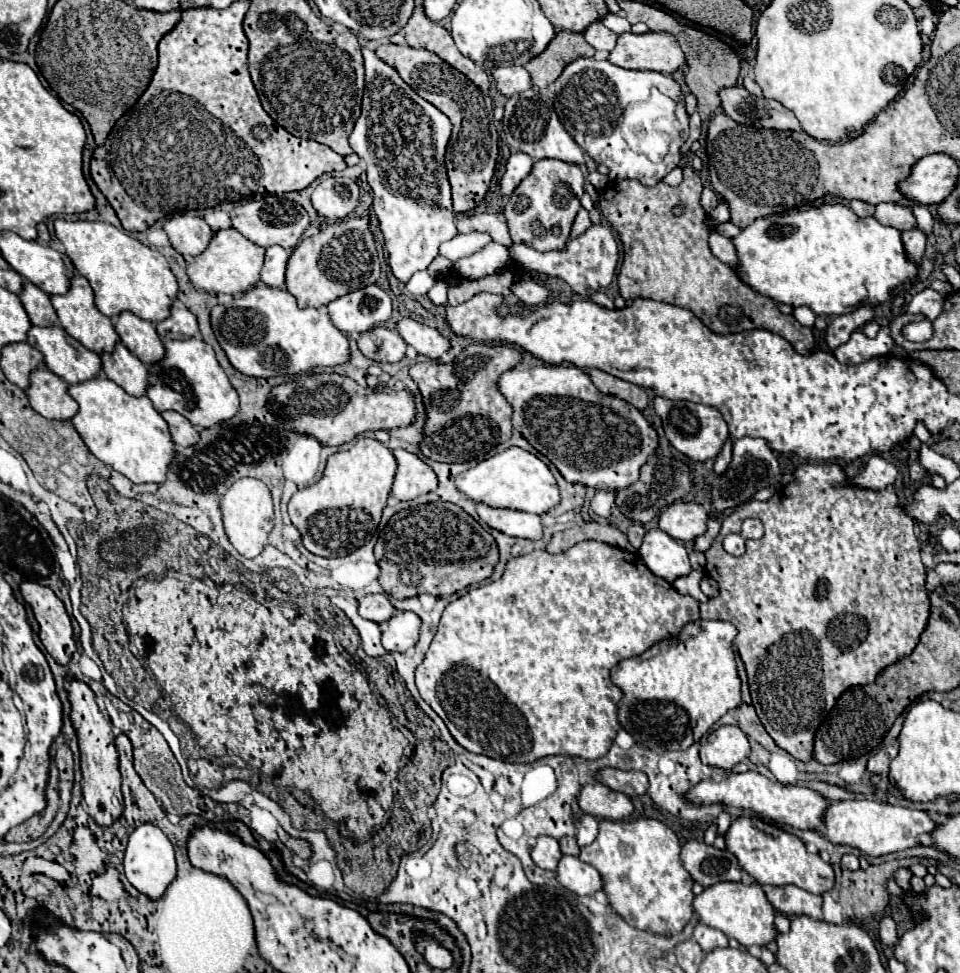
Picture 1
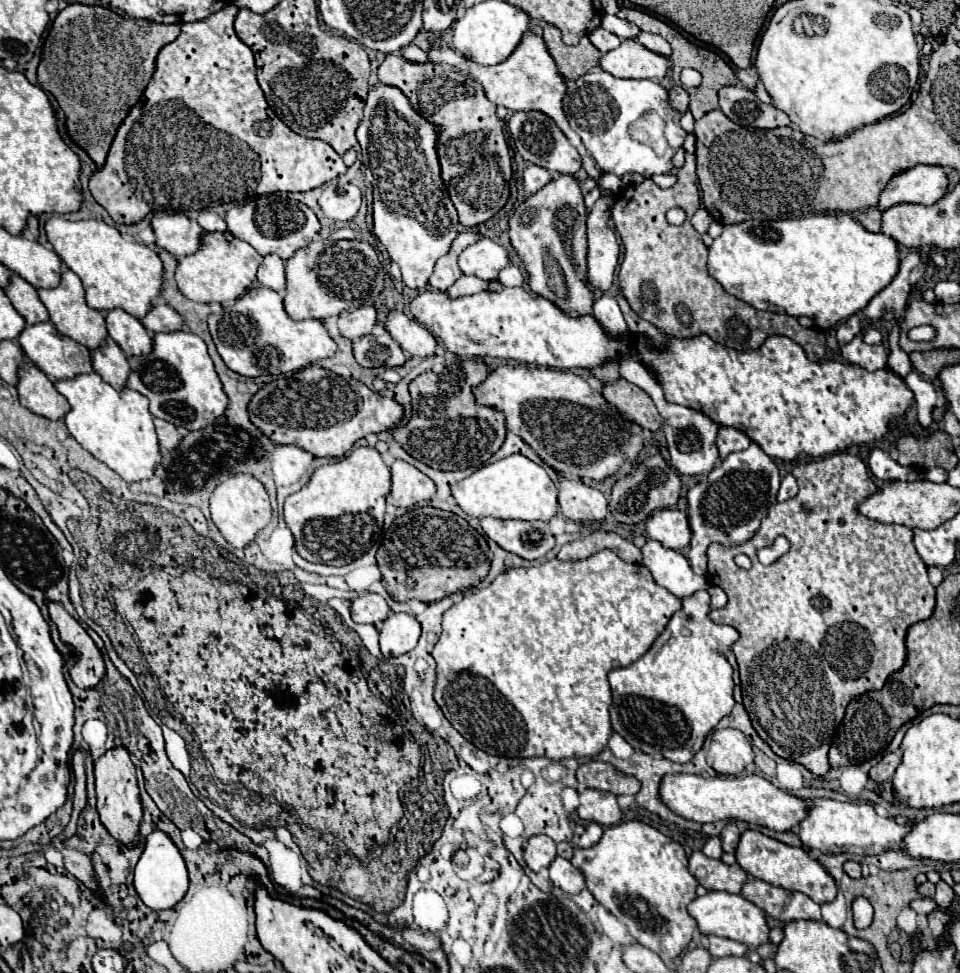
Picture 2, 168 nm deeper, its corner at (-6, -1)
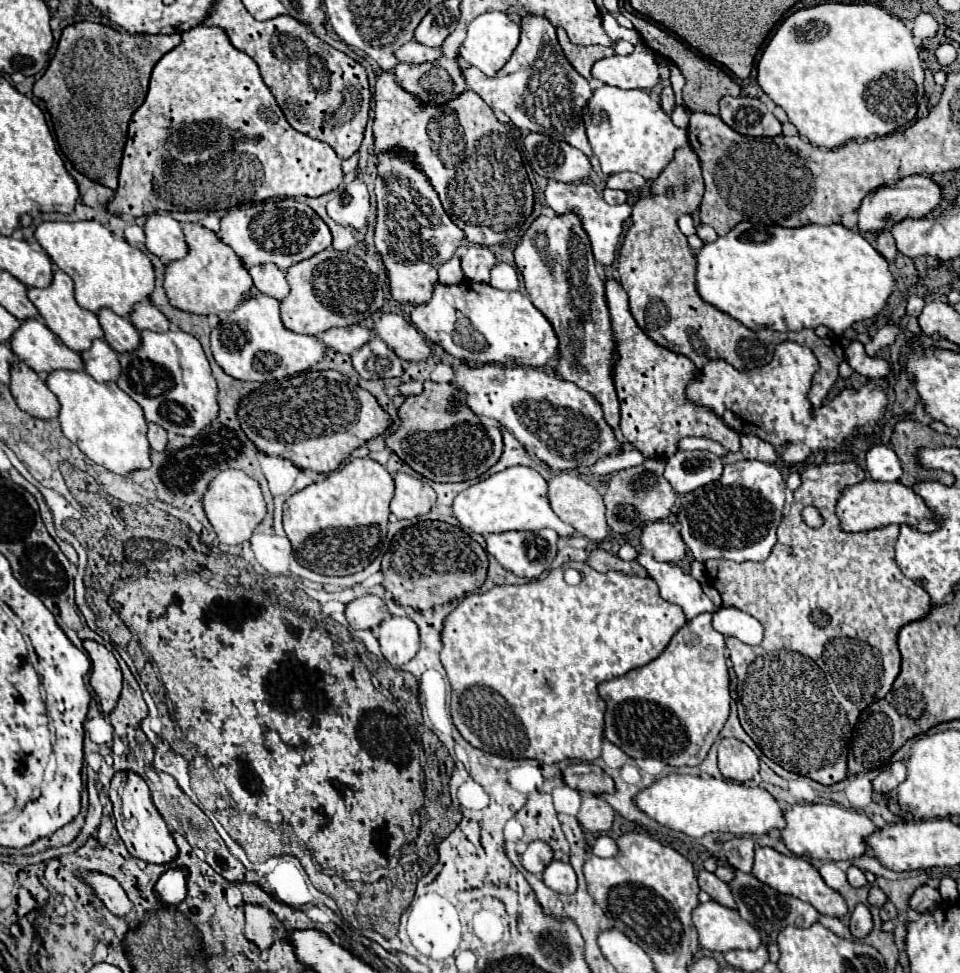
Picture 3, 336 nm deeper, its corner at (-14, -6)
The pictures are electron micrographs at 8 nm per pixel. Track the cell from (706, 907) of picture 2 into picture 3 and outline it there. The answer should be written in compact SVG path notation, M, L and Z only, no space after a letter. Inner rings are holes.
M713 900L693 910L693 924L699 932L701 948L711 952L755 950L761 946L757 930L741 920L737 910L723 908Z

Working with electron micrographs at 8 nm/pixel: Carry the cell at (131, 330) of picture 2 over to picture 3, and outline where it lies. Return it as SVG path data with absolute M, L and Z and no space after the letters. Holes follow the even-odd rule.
M101 308L97 312L99 324L103 328L103 338L105 342L115 350L115 352L131 352L139 346L139 332L137 328L131 324L129 318L121 318L115 312L111 312L109 308Z

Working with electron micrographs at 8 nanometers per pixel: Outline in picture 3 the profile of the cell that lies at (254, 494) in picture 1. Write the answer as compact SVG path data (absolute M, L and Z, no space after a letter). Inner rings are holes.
M223 470L207 484L207 490L203 494L203 510L215 534L225 544L247 542L253 534L253 528L265 518L267 512L257 480L253 480L241 470Z

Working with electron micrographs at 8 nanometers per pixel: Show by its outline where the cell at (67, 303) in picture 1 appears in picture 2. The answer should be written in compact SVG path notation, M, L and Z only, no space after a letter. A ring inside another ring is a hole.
M63 267L63 275L61 275L61 285L55 287L55 289L39 289L39 297L41 301L45 303L49 315L51 315L51 323L57 327L59 333L71 337L73 341L89 347L91 351L93 349L99 349L105 345L109 333L107 333L107 323L105 323L105 317L97 311L97 309L91 309L85 301L85 289L83 289L83 283L79 279L79 275L75 275L71 269Z

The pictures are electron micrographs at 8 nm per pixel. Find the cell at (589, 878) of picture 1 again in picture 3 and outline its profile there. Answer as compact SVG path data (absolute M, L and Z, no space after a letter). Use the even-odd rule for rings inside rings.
M551 862L551 864L543 870L543 882L545 882L545 886L549 886L549 888L555 890L555 892L571 894L571 892L575 892L577 876L575 876L575 870L573 870L569 864Z

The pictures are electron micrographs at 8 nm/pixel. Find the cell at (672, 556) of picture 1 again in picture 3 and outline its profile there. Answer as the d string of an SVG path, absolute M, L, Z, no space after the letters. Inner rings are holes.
M639 552L635 562L639 562L657 582L663 600L683 608L687 622L703 612L717 612L717 606L703 594L699 582L679 566L657 562L649 552Z

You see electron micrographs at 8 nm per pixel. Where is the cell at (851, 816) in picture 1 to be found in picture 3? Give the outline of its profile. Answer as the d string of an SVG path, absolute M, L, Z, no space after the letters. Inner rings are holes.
M793 804L783 810L785 828L781 830L783 844L795 854L803 858L815 860L851 860L863 856L867 846L863 840L875 832L875 824L853 808L843 808L839 804Z

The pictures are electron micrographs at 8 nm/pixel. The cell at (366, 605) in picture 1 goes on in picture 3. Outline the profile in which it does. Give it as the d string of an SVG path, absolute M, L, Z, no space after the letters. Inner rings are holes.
M361 596L345 606L347 624L353 630L377 628L387 618L387 606L379 596Z

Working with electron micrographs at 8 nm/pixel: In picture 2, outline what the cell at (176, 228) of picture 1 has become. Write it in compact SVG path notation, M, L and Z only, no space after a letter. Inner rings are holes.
M155 213L151 219L151 227L155 231L157 245L169 251L173 257L195 253L201 247L203 235L207 233L195 219L189 219L183 213Z

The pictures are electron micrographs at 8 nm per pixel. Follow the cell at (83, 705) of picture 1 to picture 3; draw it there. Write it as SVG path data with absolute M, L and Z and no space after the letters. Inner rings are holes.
M135 772L115 774L115 778L111 780L109 798L113 802L113 812L115 812L119 836L123 838L131 856L141 858L145 862L153 862L153 864L169 864L177 858L179 848L175 844L171 828L167 826L163 816L157 812L157 808L151 800L149 786L141 776L137 776Z

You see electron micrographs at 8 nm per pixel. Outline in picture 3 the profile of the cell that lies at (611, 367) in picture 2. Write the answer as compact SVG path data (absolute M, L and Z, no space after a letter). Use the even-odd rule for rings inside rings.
M569 212L567 216L539 216L531 228L525 232L523 240L515 248L515 264L523 276L527 296L533 306L549 320L559 338L559 362L555 372L559 378L573 382L575 386L587 390L603 408L603 416L613 430L619 430L619 400L611 380L611 364L615 362L615 344L611 336L611 322L607 312L607 302L603 296L603 280L595 272L595 260L591 254L591 244L583 232L579 218Z

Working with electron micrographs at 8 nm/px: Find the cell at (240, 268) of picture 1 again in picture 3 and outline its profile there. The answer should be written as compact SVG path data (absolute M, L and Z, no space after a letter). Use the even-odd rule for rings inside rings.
M183 222L181 228L189 246L189 254L165 266L163 288L169 304L177 310L203 316L235 310L253 286L249 272L243 268L243 264L239 264L235 252L231 252L231 248L227 248L227 244L223 244L215 232L195 222Z

